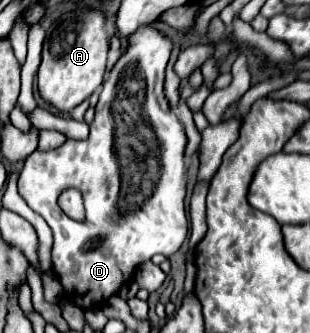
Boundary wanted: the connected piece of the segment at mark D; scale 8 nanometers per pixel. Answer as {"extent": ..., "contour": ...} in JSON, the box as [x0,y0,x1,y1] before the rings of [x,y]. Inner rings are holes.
{"extent":[18,24,188,308],"contour":[[[142,24],[140,28],[136,28],[136,32],[130,36],[128,40],[128,48],[126,52],[122,54],[122,58],[116,62],[116,66],[108,72],[104,84],[102,84],[102,92],[100,92],[100,100],[96,104],[96,120],[90,124],[90,136],[88,140],[66,140],[62,146],[54,148],[54,150],[36,150],[32,152],[32,156],[28,156],[28,160],[24,162],[24,168],[20,172],[20,178],[18,178],[18,192],[22,194],[22,198],[28,202],[28,206],[38,212],[46,222],[48,226],[52,228],[54,232],[54,246],[52,246],[52,264],[54,264],[54,272],[64,288],[64,294],[68,300],[72,300],[74,304],[78,304],[80,308],[90,308],[100,302],[106,302],[110,296],[118,294],[118,288],[124,284],[124,282],[130,282],[132,276],[134,276],[134,270],[138,264],[142,262],[148,262],[154,254],[164,254],[166,258],[172,256],[184,242],[186,238],[186,232],[188,232],[188,220],[186,220],[186,210],[184,210],[184,196],[186,196],[186,176],[184,176],[184,146],[186,146],[186,136],[184,136],[184,128],[182,124],[178,122],[178,118],[170,112],[170,106],[164,98],[164,92],[162,92],[162,84],[164,84],[164,68],[168,64],[168,58],[170,58],[170,50],[172,50],[172,42],[170,38],[156,30],[154,26],[150,24]],[[66,188],[78,188],[84,196],[84,206],[86,206],[86,220],[84,222],[76,222],[72,218],[68,218],[60,206],[56,204],[58,200],[58,194]]]}

